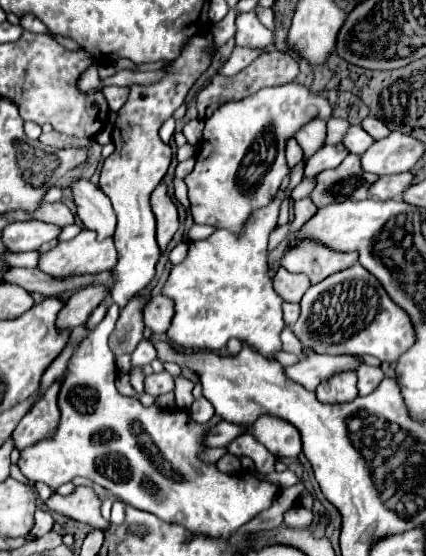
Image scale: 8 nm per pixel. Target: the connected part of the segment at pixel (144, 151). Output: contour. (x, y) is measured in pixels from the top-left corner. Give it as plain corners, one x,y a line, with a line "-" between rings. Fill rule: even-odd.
211,32
193,36
183,54
163,68
165,76
161,80
147,86
131,84
127,102
117,110
113,130
115,152
103,162
99,188
109,196
117,212
117,232
113,238
119,256
117,266
113,266
109,272
113,274
113,278
117,278
111,298
121,308
135,294
149,286
149,282
155,278
155,266
159,260
159,246
155,240
155,216
151,212
151,192
161,182
171,164
171,146
161,142
157,130
185,102
187,92
209,68
215,52
217,48
213,44

